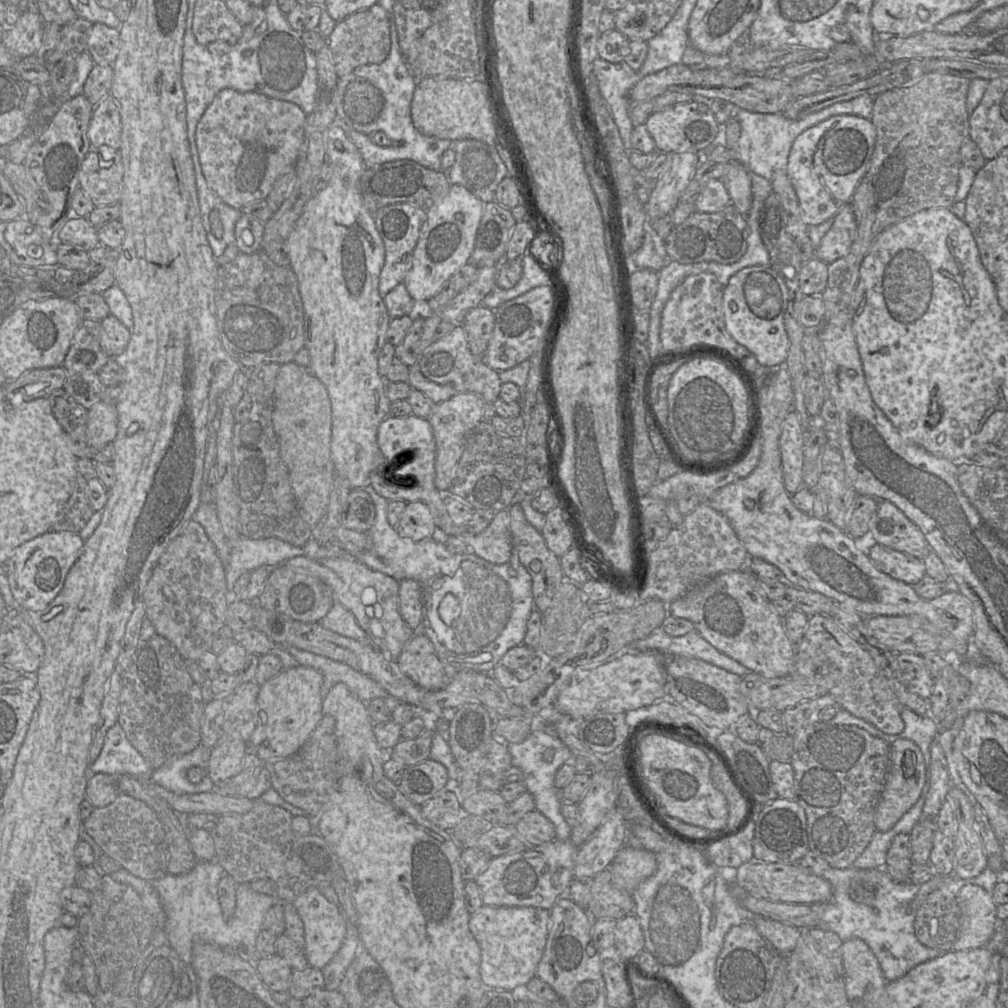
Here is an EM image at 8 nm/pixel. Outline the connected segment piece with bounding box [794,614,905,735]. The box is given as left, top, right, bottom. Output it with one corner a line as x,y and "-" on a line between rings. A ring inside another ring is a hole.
828,615
810,616
799,644
794,644
797,658
813,658
833,663
839,671
837,683
828,694
836,698
837,707
874,725
885,734
900,734
904,727
901,709
904,707
875,661
858,642
844,632

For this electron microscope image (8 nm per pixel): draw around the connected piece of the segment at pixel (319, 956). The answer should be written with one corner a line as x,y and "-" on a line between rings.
310,888
302,893
293,905
304,924
304,953
309,967
322,970
340,950
346,936
347,920
341,907
328,901
318,888

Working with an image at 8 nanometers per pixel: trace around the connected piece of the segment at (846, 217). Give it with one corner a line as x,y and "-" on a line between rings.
846,203
835,215
830,229
814,249
814,257
832,263
846,256
851,248
856,233
856,219
850,203

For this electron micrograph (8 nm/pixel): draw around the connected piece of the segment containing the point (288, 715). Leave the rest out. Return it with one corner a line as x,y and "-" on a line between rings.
296,665
282,671
260,686
257,697
257,721
249,740
249,749
263,761
287,758
307,741
320,722
322,674
311,667

